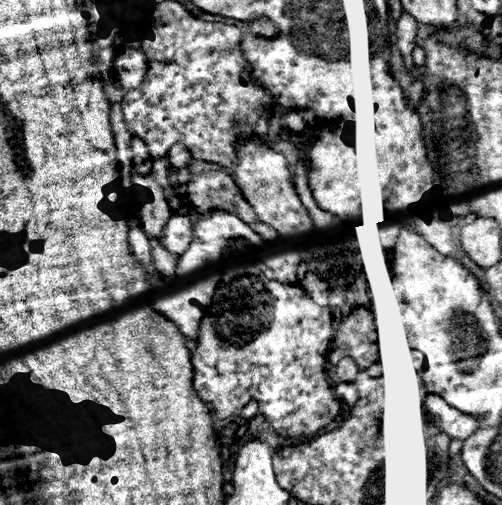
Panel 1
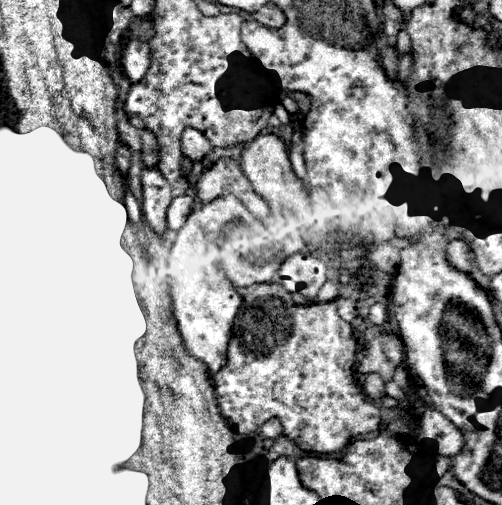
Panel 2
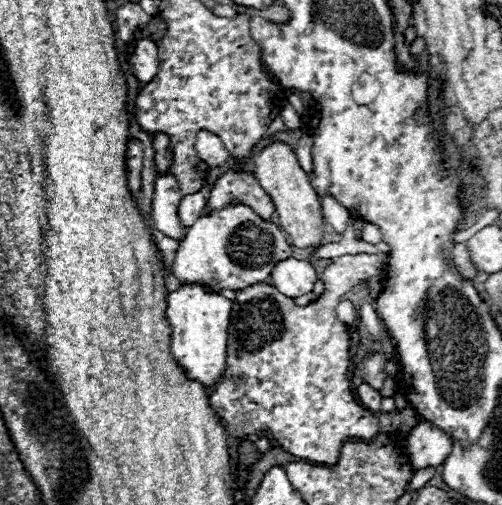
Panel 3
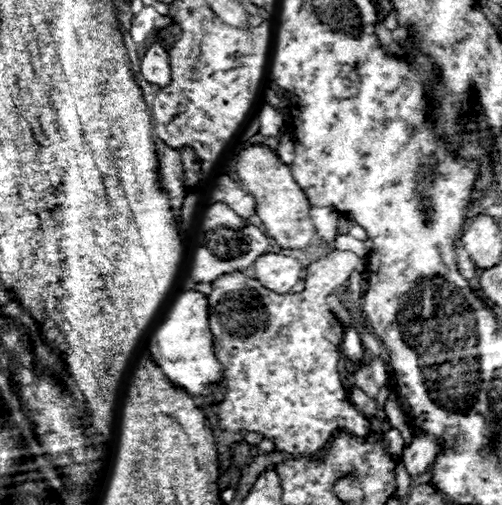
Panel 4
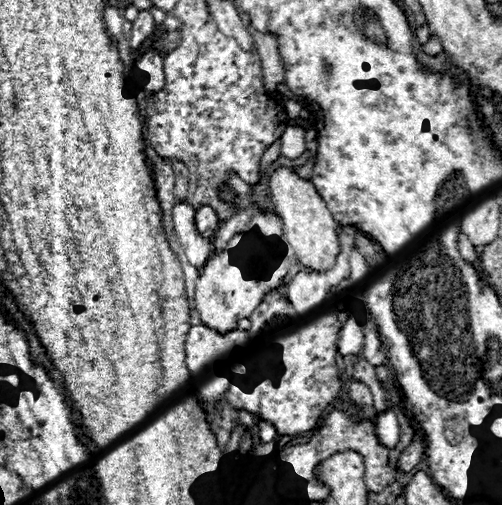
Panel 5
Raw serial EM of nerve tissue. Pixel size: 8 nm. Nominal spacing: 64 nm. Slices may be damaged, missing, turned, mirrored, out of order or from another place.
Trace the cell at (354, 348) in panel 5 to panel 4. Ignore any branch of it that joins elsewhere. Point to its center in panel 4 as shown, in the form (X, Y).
(354, 351)

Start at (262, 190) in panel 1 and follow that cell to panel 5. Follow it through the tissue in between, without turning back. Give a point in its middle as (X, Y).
(308, 225)

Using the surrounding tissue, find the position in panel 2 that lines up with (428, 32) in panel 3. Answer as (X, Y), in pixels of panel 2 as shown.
(420, 34)

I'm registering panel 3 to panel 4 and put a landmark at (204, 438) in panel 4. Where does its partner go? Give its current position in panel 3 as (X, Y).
(218, 442)

